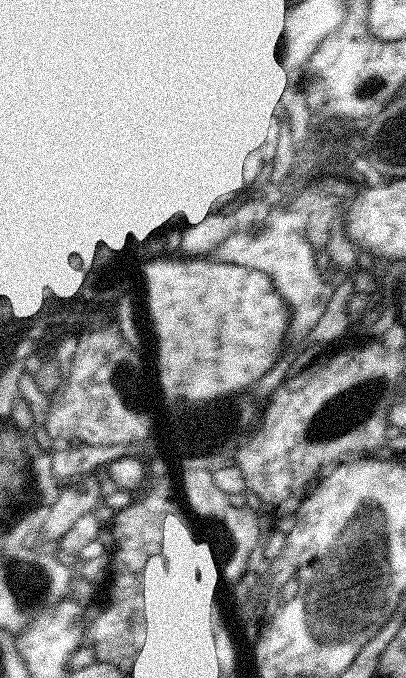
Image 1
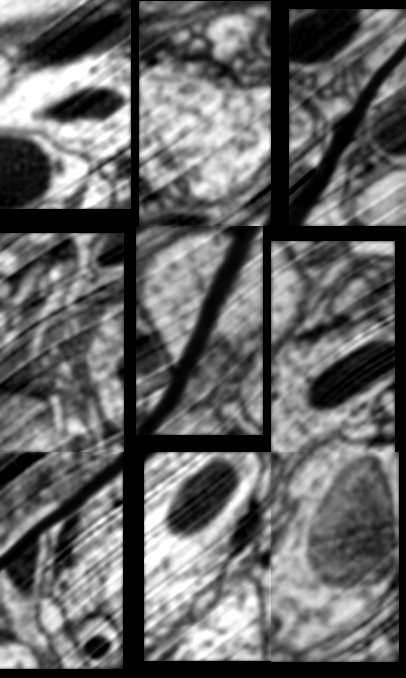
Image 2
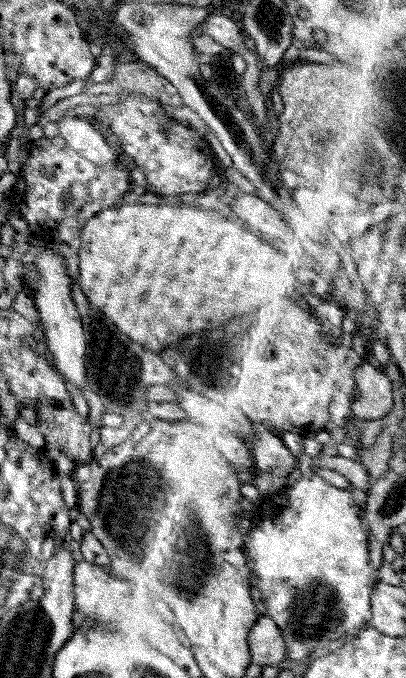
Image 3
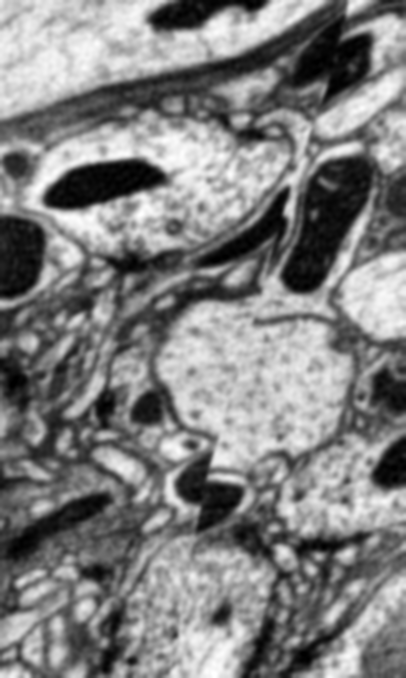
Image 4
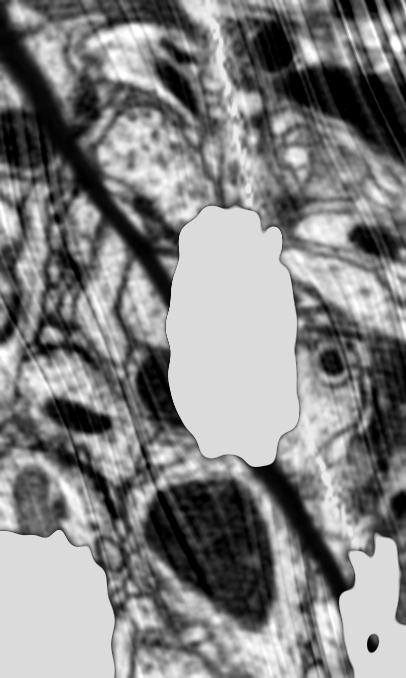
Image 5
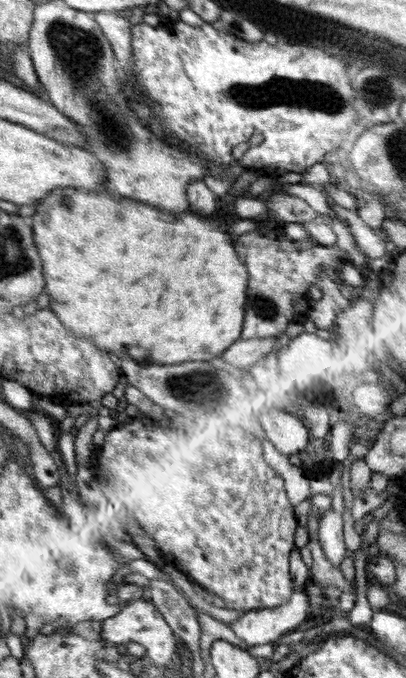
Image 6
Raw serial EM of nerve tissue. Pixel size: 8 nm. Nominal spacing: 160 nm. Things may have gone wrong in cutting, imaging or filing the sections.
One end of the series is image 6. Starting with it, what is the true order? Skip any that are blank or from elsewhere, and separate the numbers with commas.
6, 4, 2, 1, 5, 3

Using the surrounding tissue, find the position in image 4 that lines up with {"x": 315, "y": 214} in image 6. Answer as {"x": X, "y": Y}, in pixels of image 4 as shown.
{"x": 98, "y": 312}

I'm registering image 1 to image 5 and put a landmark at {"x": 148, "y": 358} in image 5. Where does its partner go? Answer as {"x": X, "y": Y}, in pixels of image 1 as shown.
{"x": 239, "y": 382}

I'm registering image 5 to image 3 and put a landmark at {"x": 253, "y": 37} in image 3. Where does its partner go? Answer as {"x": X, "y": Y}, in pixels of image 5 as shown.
{"x": 253, "y": 60}

